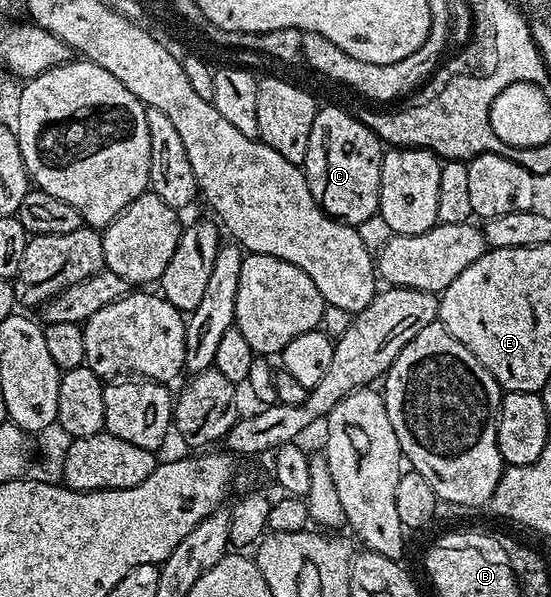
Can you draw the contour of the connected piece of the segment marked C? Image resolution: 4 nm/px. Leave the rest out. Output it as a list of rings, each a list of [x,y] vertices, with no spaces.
[[[318,107],[303,165],[305,181],[315,202],[343,224],[356,226],[378,215],[382,155],[381,141],[360,118],[341,108]]]

